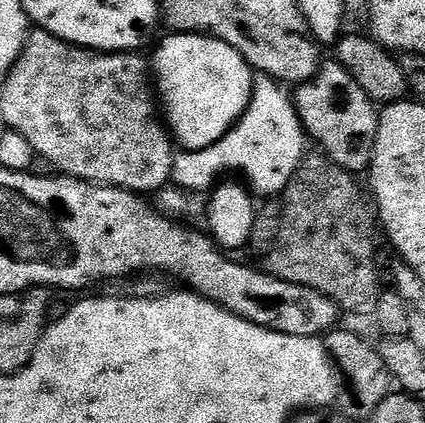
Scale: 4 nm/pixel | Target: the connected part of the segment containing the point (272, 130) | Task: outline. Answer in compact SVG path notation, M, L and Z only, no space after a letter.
M257 74L252 99L244 115L209 148L181 150L172 166L172 183L185 193L211 192L227 171L241 171L243 182L257 196L276 197L288 188L289 181L306 158L306 132L300 123L295 102L283 86L269 75Z

